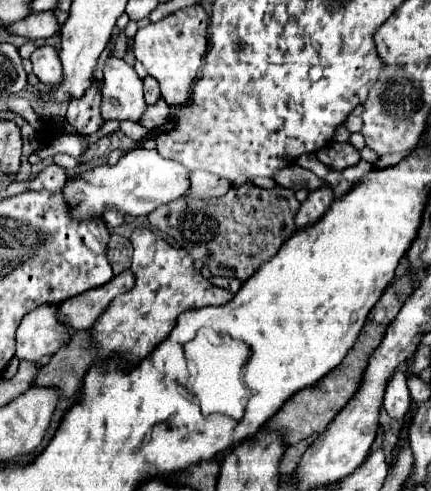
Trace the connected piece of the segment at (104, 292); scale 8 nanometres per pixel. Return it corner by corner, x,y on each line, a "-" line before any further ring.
125,269
119,275
115,275
109,283
101,287
93,287
61,303
59,317
65,323
69,323
73,329
91,329
101,317
101,313
109,307
109,303
117,295
133,289
133,285
135,285
135,275
131,269

